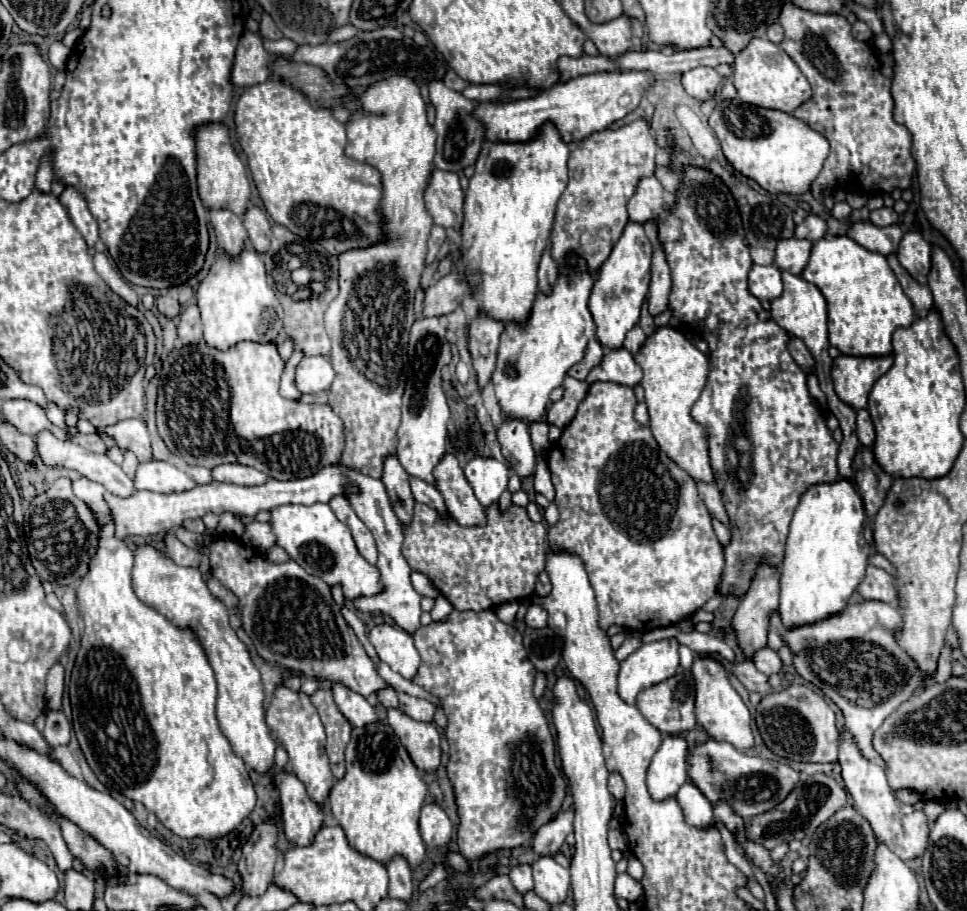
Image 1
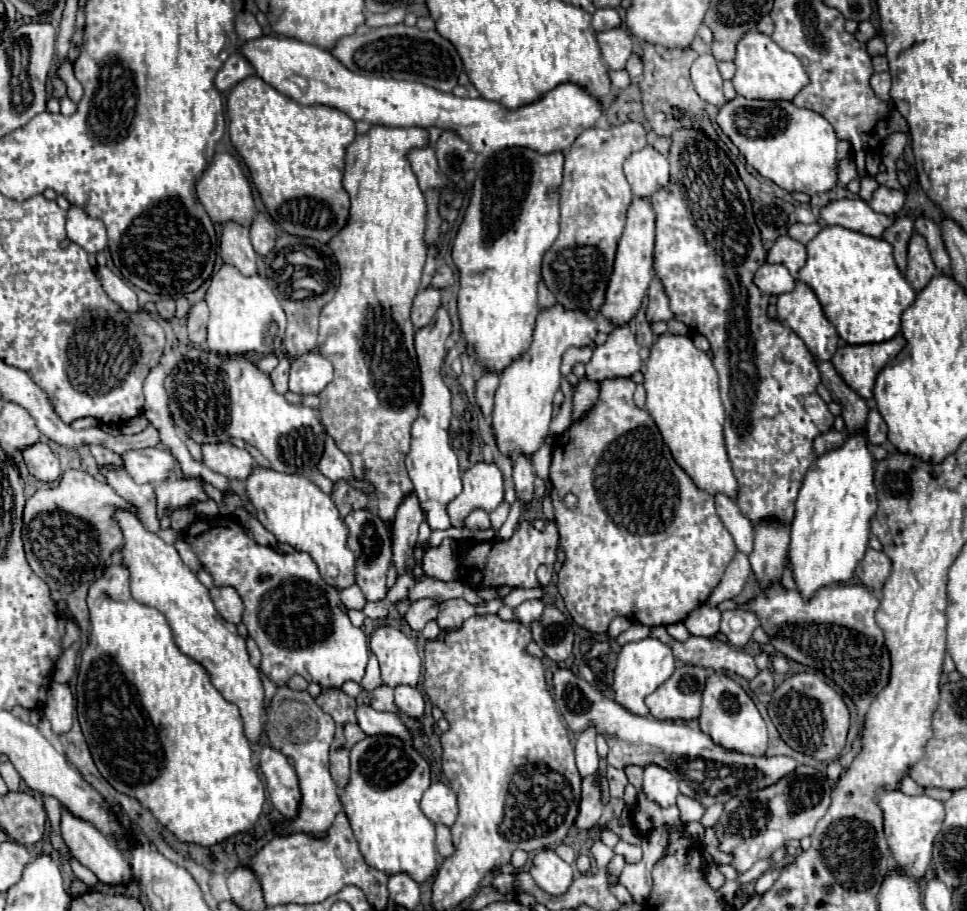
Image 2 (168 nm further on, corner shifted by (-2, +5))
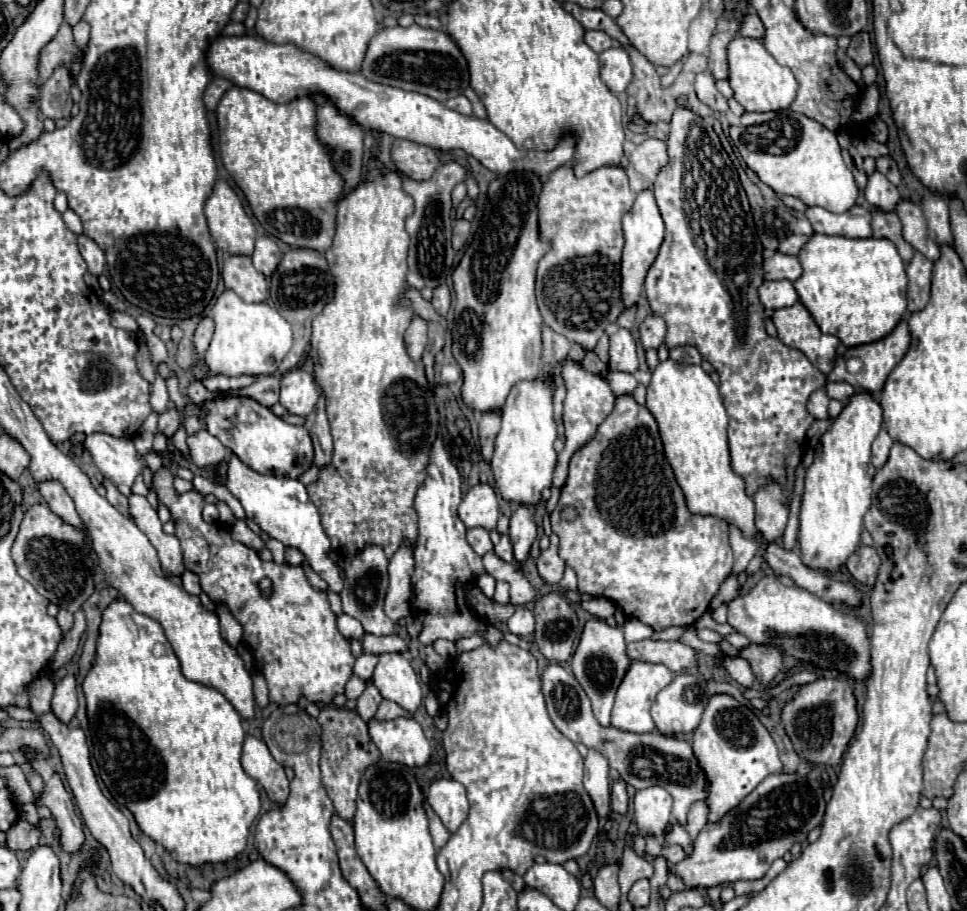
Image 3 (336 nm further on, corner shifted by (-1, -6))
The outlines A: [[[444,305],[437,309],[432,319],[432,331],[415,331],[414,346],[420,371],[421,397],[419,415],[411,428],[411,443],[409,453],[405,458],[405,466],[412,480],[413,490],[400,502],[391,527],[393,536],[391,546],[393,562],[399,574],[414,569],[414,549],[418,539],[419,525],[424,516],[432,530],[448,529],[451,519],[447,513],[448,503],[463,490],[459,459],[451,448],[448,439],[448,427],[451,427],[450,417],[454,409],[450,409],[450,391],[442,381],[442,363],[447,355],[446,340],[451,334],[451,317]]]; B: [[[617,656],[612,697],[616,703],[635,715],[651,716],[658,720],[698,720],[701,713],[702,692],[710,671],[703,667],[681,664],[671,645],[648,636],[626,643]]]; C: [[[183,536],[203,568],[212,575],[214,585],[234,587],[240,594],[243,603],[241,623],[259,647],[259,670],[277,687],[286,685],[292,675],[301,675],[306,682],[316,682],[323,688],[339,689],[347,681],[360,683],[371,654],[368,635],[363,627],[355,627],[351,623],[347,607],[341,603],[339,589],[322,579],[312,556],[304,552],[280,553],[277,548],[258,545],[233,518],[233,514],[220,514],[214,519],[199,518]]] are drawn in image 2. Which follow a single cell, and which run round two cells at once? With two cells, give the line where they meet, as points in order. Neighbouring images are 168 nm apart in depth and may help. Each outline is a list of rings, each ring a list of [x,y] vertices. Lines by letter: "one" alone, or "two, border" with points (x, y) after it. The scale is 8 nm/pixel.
A: two, border (413, 489), (419, 501), (419, 506), (425, 515)
B: two, border (678, 662), (669, 677), (644, 699), (649, 715)
C: one

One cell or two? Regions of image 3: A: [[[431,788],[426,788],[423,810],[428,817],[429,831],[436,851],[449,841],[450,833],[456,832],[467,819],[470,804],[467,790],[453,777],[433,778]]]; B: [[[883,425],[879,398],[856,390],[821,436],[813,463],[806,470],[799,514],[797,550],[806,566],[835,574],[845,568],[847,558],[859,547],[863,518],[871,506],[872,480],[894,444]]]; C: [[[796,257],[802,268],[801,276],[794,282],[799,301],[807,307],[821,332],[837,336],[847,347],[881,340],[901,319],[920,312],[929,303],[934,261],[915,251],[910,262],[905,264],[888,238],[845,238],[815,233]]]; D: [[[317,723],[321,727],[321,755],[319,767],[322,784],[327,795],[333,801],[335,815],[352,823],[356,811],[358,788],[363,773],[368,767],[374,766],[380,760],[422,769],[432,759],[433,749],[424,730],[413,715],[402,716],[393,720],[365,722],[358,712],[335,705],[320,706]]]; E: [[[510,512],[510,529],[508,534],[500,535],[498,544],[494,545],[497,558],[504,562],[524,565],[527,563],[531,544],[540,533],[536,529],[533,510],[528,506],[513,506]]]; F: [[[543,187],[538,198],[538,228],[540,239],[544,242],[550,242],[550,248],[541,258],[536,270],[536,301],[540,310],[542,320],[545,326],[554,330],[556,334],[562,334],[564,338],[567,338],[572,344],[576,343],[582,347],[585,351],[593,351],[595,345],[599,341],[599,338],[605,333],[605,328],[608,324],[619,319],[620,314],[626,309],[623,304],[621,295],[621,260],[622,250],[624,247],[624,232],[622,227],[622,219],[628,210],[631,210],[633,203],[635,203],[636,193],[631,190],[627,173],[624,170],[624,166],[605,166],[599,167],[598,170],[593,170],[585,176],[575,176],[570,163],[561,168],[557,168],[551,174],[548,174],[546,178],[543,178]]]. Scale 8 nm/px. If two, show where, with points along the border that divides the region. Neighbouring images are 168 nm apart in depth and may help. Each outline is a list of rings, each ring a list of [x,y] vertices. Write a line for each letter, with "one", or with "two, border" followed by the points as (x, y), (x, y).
A: two, border (425, 797), (426, 802), (449, 833)
B: two, border (883, 426), (878, 431), (871, 445), (870, 462), (876, 470)
C: two, border (906, 264), (906, 312), (908, 314)
D: two, border (368, 722), (368, 736), (379, 751), (382, 759)
E: two, border (508, 534), (512, 548), (515, 561)
F: one

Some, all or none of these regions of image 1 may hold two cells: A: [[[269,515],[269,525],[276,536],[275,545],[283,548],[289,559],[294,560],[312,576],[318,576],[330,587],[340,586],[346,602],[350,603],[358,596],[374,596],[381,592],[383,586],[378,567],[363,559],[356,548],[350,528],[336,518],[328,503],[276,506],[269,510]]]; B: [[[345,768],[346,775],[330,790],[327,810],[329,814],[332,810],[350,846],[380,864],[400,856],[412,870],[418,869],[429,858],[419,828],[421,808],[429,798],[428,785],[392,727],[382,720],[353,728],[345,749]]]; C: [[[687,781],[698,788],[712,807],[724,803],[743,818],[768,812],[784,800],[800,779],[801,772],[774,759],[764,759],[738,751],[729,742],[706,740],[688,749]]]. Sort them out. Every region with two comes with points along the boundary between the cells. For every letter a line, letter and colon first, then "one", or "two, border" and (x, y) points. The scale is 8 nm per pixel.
A: one
B: one
C: one

